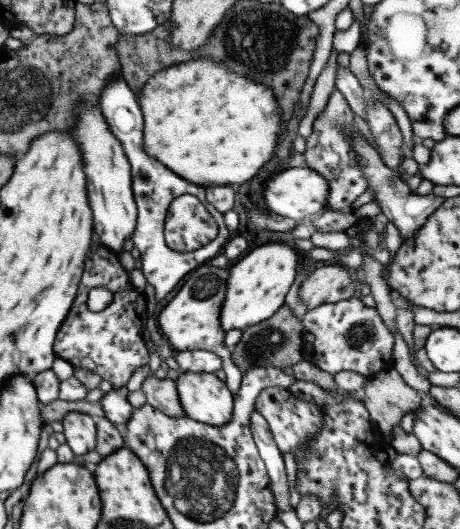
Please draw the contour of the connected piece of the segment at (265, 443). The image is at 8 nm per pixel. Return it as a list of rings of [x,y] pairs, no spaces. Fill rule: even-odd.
[[[254,411],[252,415],[249,415],[248,427],[251,431],[254,445],[258,450],[258,455],[264,462],[277,510],[293,510],[289,505],[283,457],[273,442],[266,420]]]

